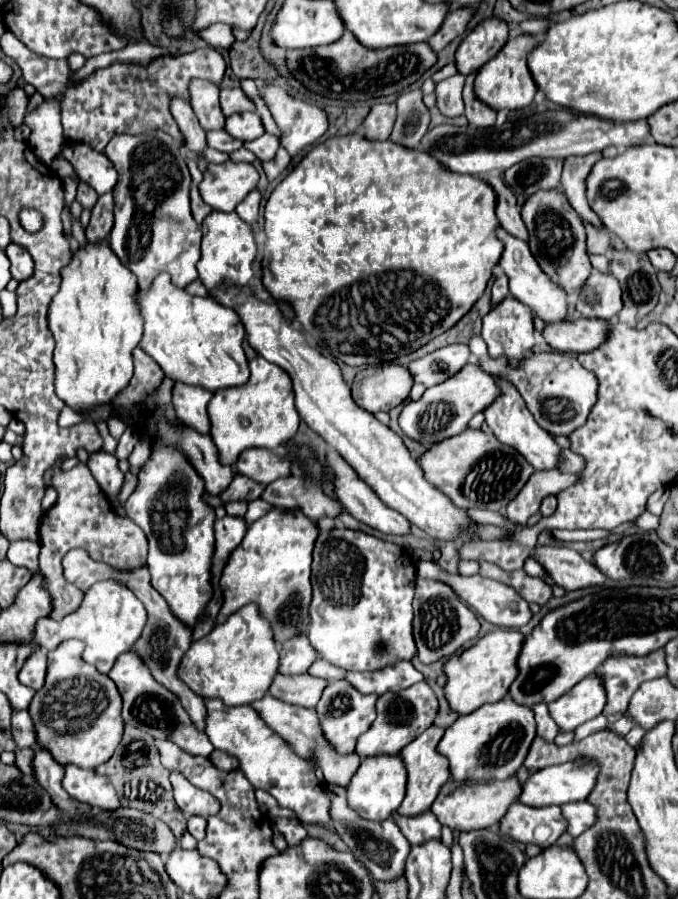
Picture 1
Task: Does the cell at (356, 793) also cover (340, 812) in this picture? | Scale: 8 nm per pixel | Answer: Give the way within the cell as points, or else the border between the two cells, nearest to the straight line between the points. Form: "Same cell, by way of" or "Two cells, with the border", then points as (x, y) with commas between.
Two cells, with the border (346, 787), (348, 805), (355, 809), (361, 818), (376, 823), (393, 818)

